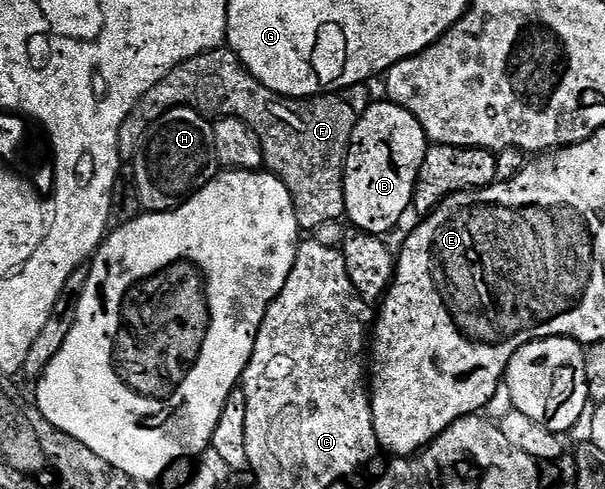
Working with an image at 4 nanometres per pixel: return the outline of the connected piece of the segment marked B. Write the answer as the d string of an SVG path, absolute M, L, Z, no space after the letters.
M373 101L364 114L357 117L356 127L348 141L348 154L344 157L344 213L355 229L382 236L405 221L404 213L409 213L412 205L412 193L429 145L422 124L418 124L406 108L393 102Z

